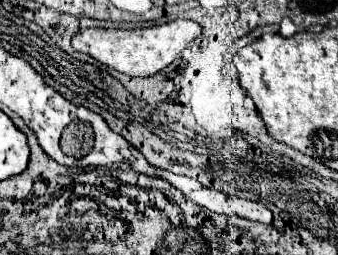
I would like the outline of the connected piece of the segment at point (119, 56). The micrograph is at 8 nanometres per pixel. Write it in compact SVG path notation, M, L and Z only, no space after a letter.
M175 19L171 23L149 27L149 29L81 29L71 45L73 49L91 55L93 59L101 61L103 65L125 73L129 77L149 77L163 71L173 59L201 35L201 25L191 19Z

